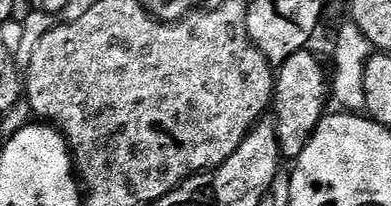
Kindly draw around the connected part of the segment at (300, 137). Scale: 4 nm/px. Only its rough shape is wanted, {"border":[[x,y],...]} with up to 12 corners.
{"border":[[306,48],[275,70],[271,118],[297,159],[327,113],[331,78]]}

